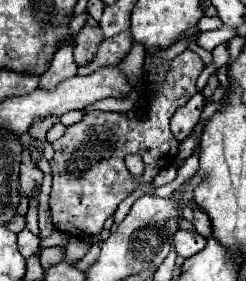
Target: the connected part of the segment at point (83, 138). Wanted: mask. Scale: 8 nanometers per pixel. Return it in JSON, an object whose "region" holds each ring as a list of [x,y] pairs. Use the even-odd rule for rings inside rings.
{"region":[[[185,50],[169,62],[167,82],[159,94],[151,100],[145,118],[125,118],[121,112],[89,112],[79,124],[67,128],[65,136],[53,142],[55,158],[53,166],[53,190],[51,190],[51,216],[57,230],[89,238],[103,230],[103,222],[117,210],[117,206],[137,190],[139,182],[147,184],[155,174],[175,162],[179,142],[169,130],[169,118],[179,106],[183,106],[193,94],[197,94],[197,78],[203,70],[203,62],[197,52]],[[137,154],[143,158],[145,172],[133,176],[125,166],[125,156]]]}

